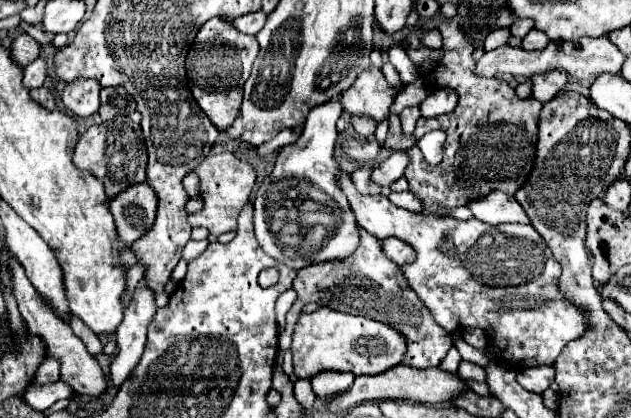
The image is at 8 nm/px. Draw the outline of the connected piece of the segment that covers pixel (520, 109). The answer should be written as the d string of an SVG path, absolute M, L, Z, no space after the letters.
M440 21L438 29L444 37L444 45L440 49L426 49L420 45L420 27L410 31L406 37L406 53L416 65L424 61L438 61L430 73L424 73L426 85L438 85L438 89L452 89L458 93L458 105L452 113L438 115L432 119L420 117L414 133L414 137L420 139L432 129L446 131L448 139L442 163L426 163L418 145L408 151L410 163L406 167L404 177L410 183L410 191L424 201L424 213L430 217L442 217L448 209L456 205L466 205L470 199L482 197L490 191L506 191L508 195L514 195L518 187L522 187L528 179L536 159L538 115L542 109L542 103L532 97L518 99L514 89L506 81L482 79L474 73L476 61L472 53L476 45L464 35L462 27L456 21Z

